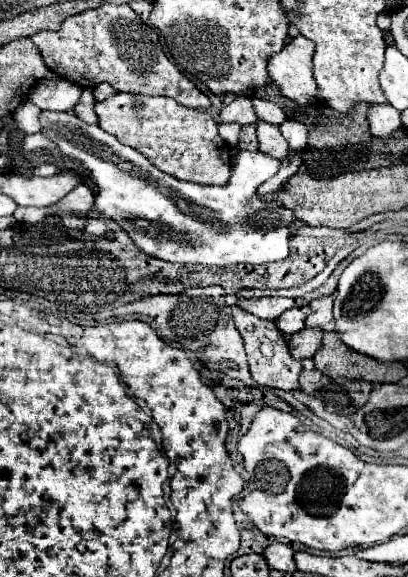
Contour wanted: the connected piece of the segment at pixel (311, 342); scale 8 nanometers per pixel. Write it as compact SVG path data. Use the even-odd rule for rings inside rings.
M302 328L302 332L296 332L288 342L290 354L298 360L312 358L322 344L322 334L324 332L318 332L316 328Z

